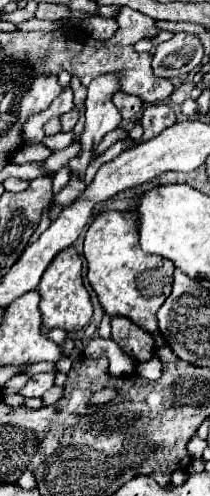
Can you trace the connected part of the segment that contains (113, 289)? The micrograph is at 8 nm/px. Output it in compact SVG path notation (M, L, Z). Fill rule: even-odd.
M105 210L87 228L85 234L85 260L89 266L87 278L99 296L103 310L109 316L127 316L147 332L157 332L157 310L171 294L173 284L173 262L145 254L139 246L137 236L139 218L129 210Z

